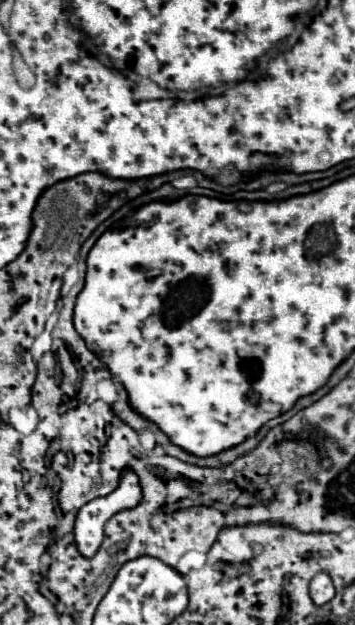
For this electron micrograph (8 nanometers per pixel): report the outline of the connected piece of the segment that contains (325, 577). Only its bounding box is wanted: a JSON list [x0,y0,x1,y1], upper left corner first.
[309,574,336,606]

